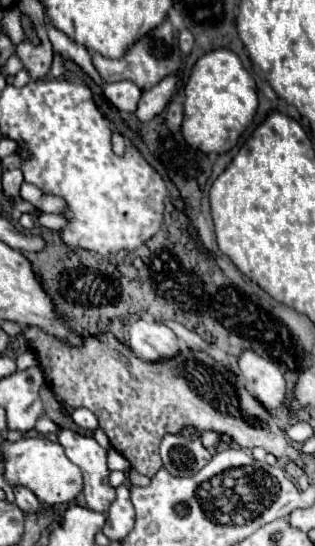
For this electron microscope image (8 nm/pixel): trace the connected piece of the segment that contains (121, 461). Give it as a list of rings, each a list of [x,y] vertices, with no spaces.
[[[110,449],[108,451],[108,467],[110,471],[130,471],[130,463],[126,457],[122,457],[116,449]]]

